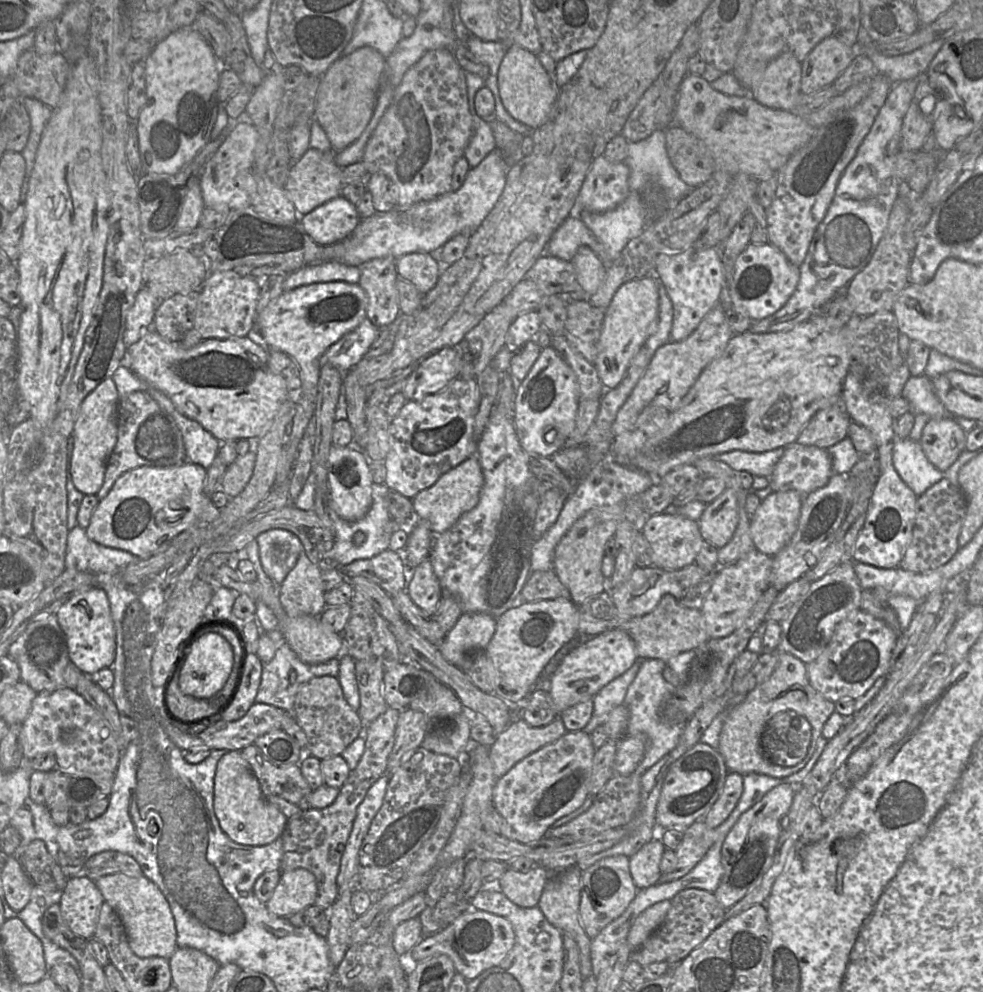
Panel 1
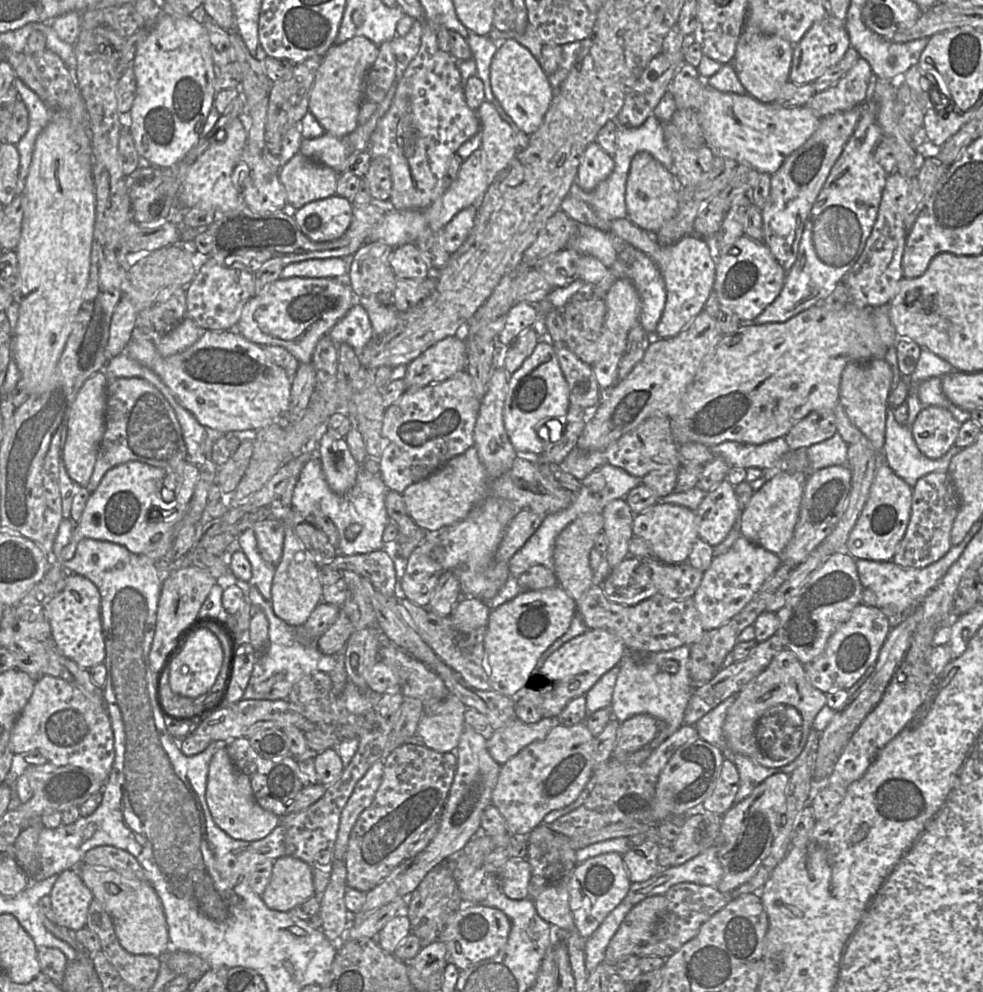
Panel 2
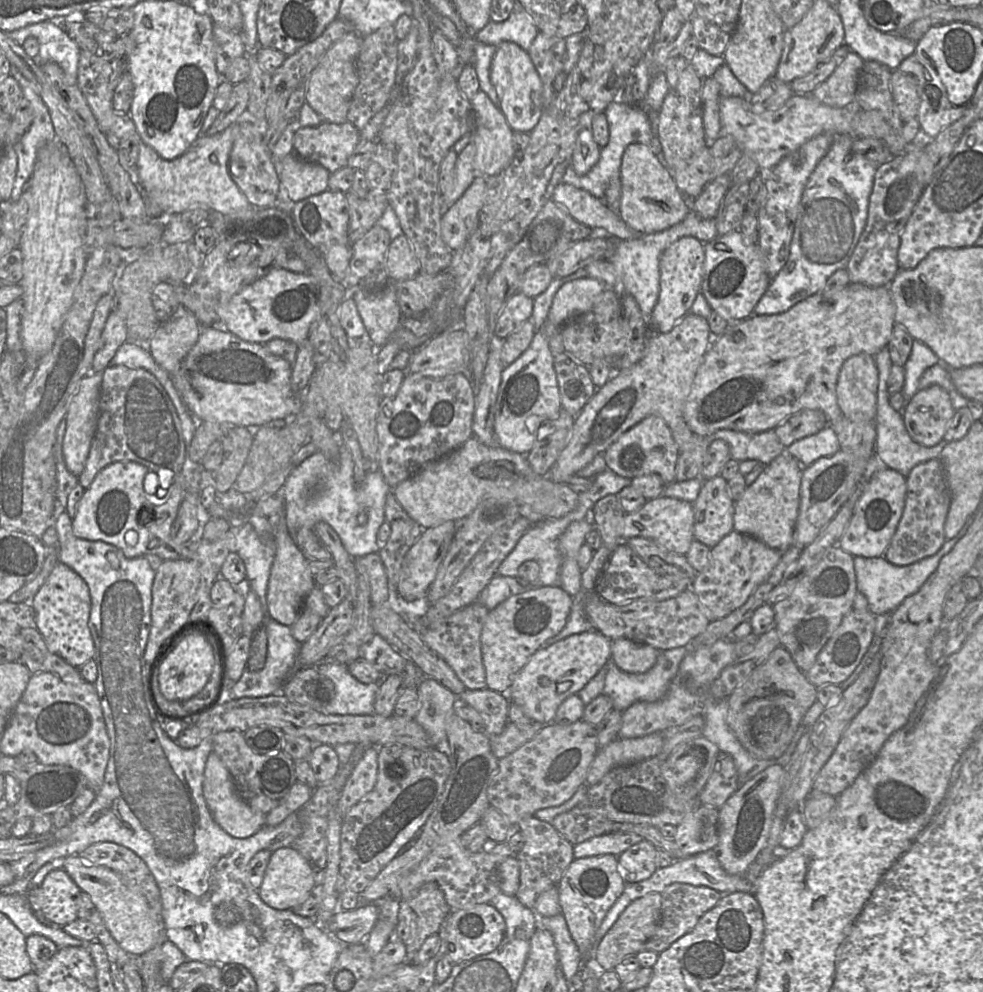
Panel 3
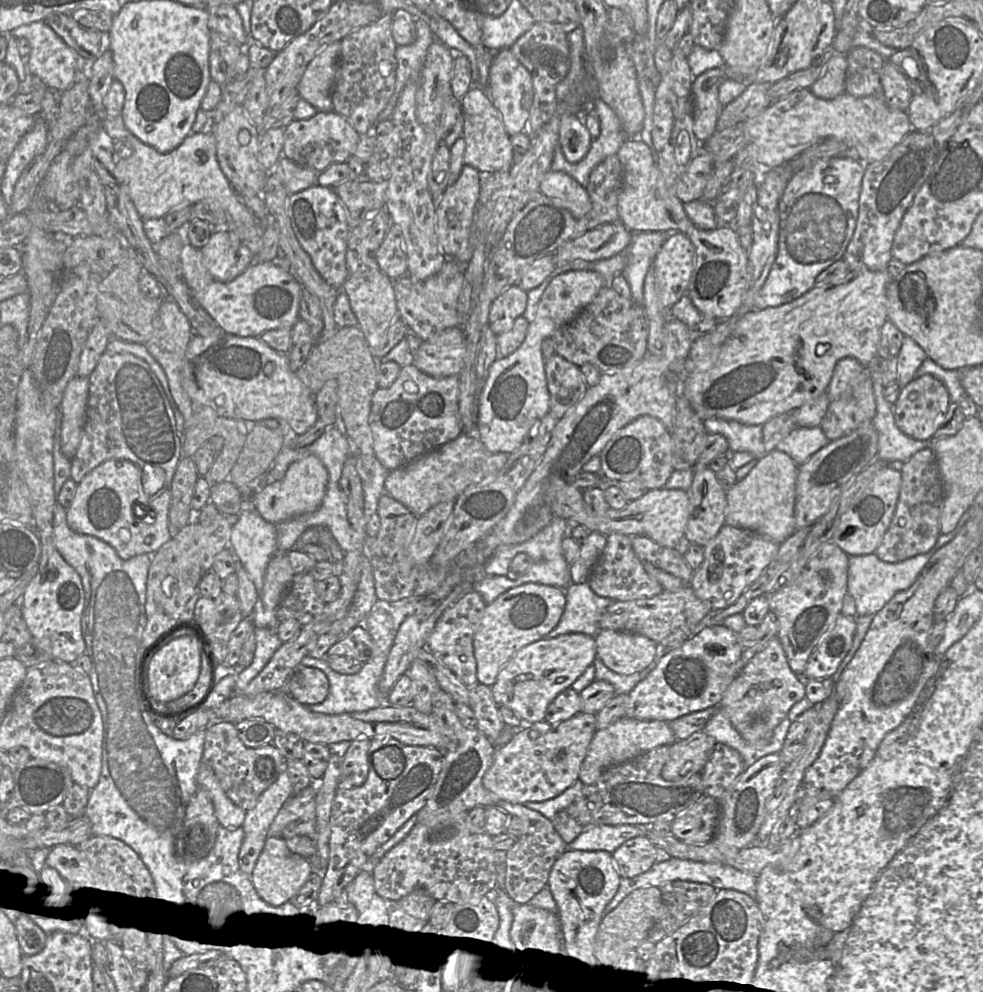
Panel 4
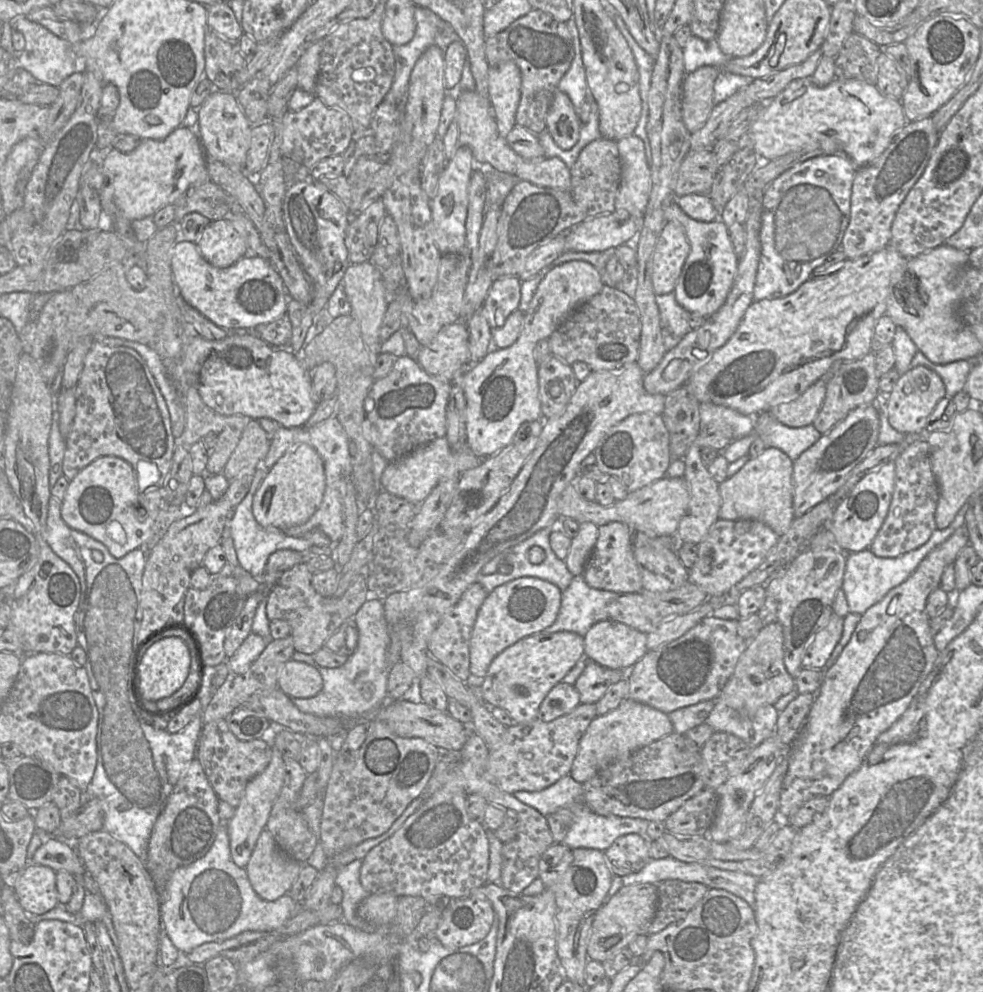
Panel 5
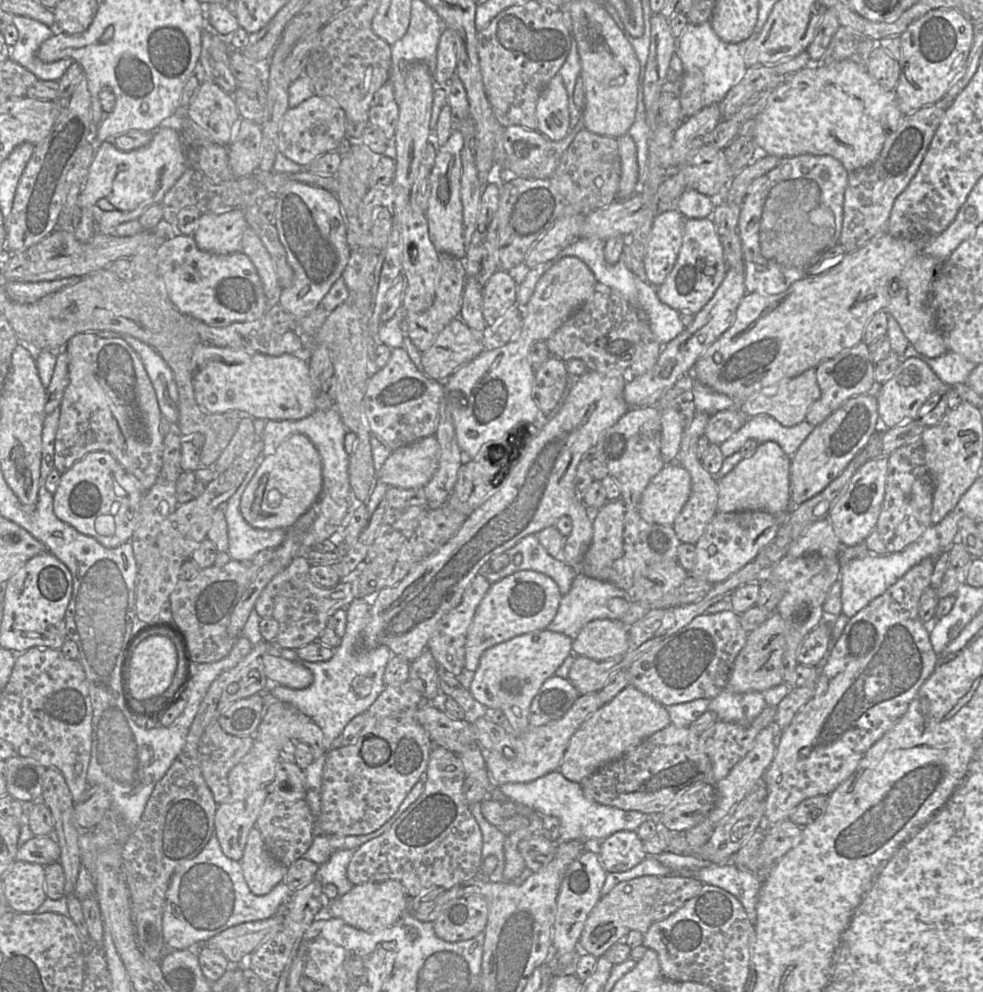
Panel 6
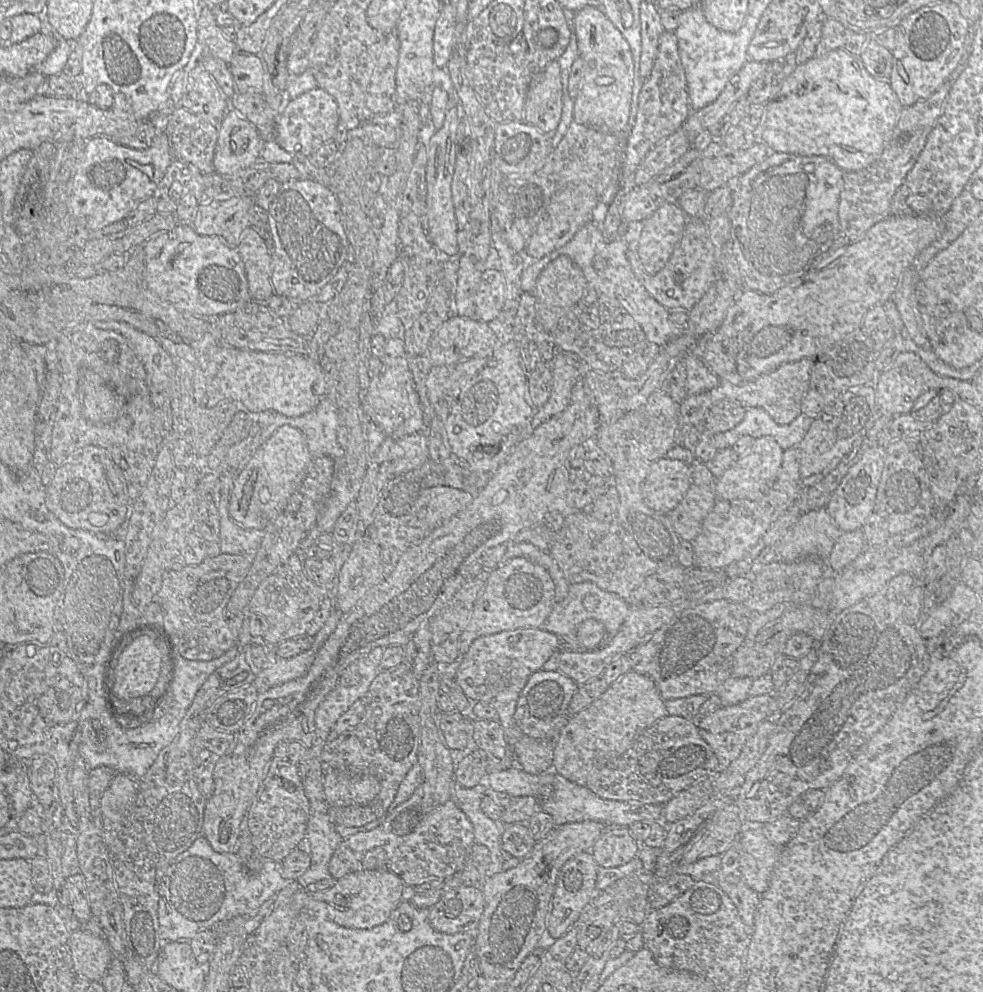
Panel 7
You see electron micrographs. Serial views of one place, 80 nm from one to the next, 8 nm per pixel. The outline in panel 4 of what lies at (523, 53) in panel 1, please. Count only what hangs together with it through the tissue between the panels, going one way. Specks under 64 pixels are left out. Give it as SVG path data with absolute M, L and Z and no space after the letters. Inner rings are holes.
M509 48L493 53L486 87L491 95L491 101L501 114L507 133L511 136L521 131L527 132L529 111L533 102L532 77Z

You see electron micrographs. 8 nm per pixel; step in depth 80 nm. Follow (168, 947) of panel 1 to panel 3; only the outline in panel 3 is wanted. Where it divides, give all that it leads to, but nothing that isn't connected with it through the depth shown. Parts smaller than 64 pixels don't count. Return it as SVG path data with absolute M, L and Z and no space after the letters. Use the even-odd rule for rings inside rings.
M72 855L61 861L64 869L81 891L86 892L101 914L106 928L117 944L126 952L141 955L157 943L157 916L146 898L130 890L111 869L84 861L79 855Z

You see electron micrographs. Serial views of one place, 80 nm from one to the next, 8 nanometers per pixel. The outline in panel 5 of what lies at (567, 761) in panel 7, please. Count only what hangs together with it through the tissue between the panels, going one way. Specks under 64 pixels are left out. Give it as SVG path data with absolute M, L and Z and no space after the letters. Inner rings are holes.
M623 699L615 710L596 716L591 721L579 741L578 752L569 776L583 784L606 765L624 760L634 751L672 732L674 732L673 725L667 714L632 699Z

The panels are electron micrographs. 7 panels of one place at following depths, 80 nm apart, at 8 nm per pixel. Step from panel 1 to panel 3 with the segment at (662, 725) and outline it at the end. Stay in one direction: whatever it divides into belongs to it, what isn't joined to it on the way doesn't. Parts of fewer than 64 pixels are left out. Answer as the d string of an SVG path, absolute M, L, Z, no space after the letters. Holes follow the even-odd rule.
M689 646L660 651L655 665L648 671L638 674L624 672L620 670L612 660L609 660L604 665L607 667L607 673L603 693L612 699L613 708L620 712L625 711L635 702L658 701L667 693L670 682L675 677L681 661L688 652Z

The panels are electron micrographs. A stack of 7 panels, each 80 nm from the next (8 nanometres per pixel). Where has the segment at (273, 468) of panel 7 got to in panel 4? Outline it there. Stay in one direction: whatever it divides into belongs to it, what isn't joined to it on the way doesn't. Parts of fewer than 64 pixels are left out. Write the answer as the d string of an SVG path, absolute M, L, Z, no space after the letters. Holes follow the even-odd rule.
M309 455L293 462L284 477L278 481L262 486L252 498L259 515L267 522L278 524L287 519L316 511L327 491L328 472L321 460Z

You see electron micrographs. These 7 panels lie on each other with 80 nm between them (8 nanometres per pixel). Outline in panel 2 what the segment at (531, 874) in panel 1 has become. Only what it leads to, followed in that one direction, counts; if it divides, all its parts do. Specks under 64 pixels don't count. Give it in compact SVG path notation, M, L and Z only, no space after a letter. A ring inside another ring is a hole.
M518 857L509 858L499 871L499 888L510 899L528 898L528 885L531 868L526 860Z

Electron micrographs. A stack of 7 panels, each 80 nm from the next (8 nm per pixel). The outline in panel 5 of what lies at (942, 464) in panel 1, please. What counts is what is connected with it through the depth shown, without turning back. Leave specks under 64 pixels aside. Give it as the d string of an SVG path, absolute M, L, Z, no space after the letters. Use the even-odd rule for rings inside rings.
M925 366L910 367L900 375L891 393L885 397L885 409L890 425L905 435L925 435L930 415L936 404L946 396L945 385L939 375Z

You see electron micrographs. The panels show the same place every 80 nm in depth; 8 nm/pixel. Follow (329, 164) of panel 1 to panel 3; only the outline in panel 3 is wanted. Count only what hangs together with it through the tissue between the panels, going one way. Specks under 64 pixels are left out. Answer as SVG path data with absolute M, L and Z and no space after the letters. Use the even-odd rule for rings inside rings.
M289 154L280 162L274 162L280 178L280 185L293 202L328 190L330 172L320 164Z

